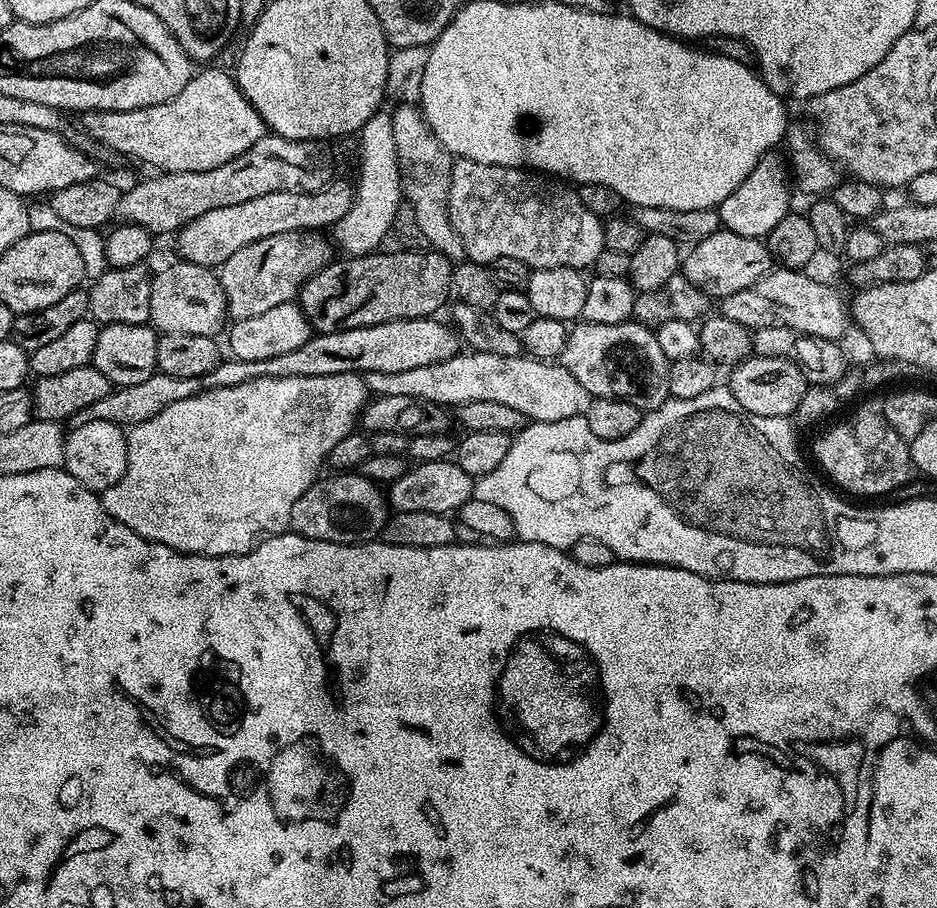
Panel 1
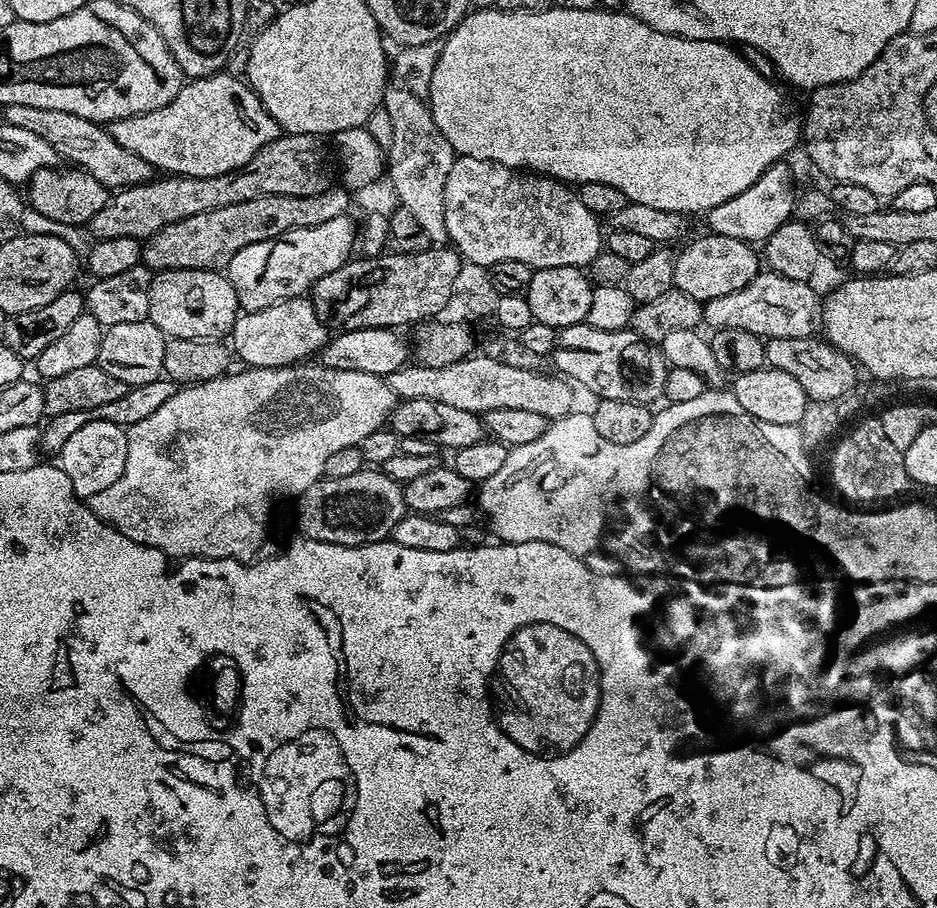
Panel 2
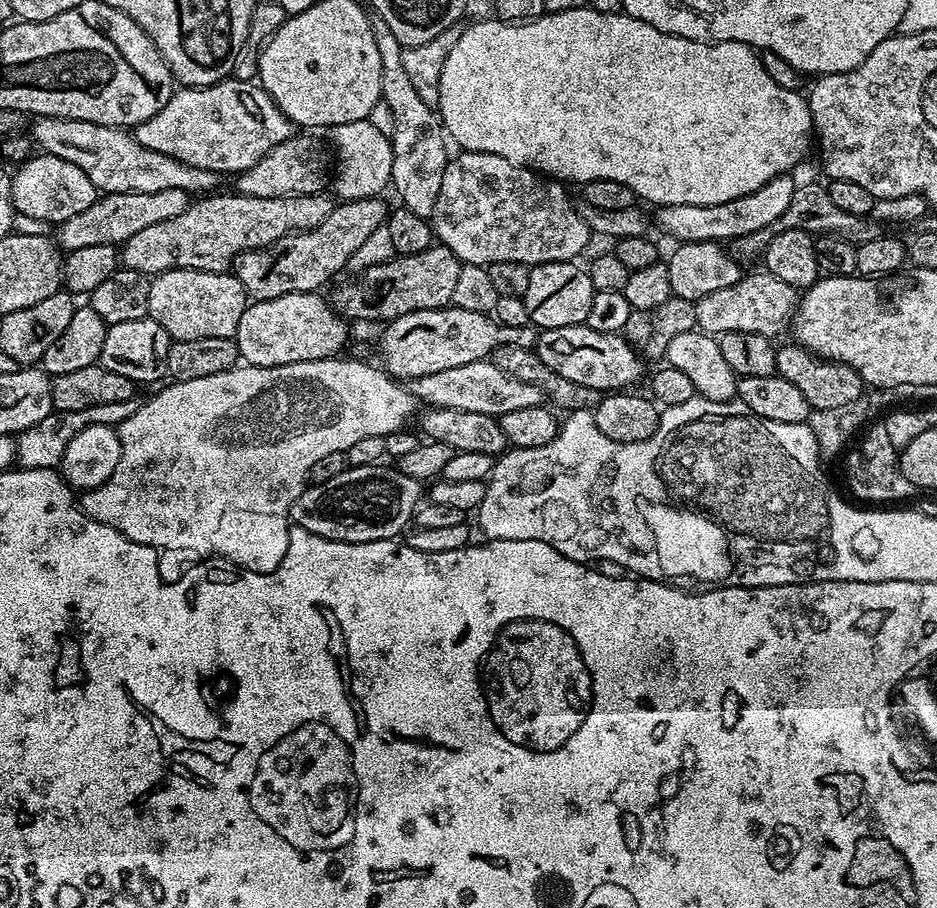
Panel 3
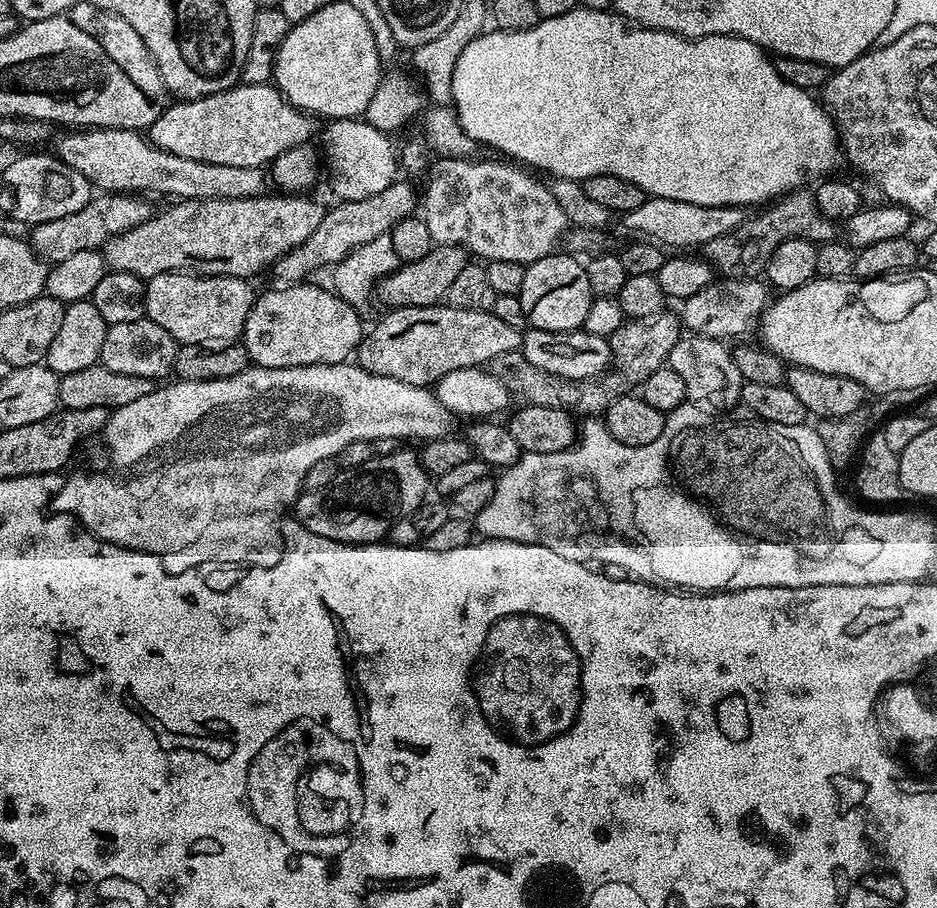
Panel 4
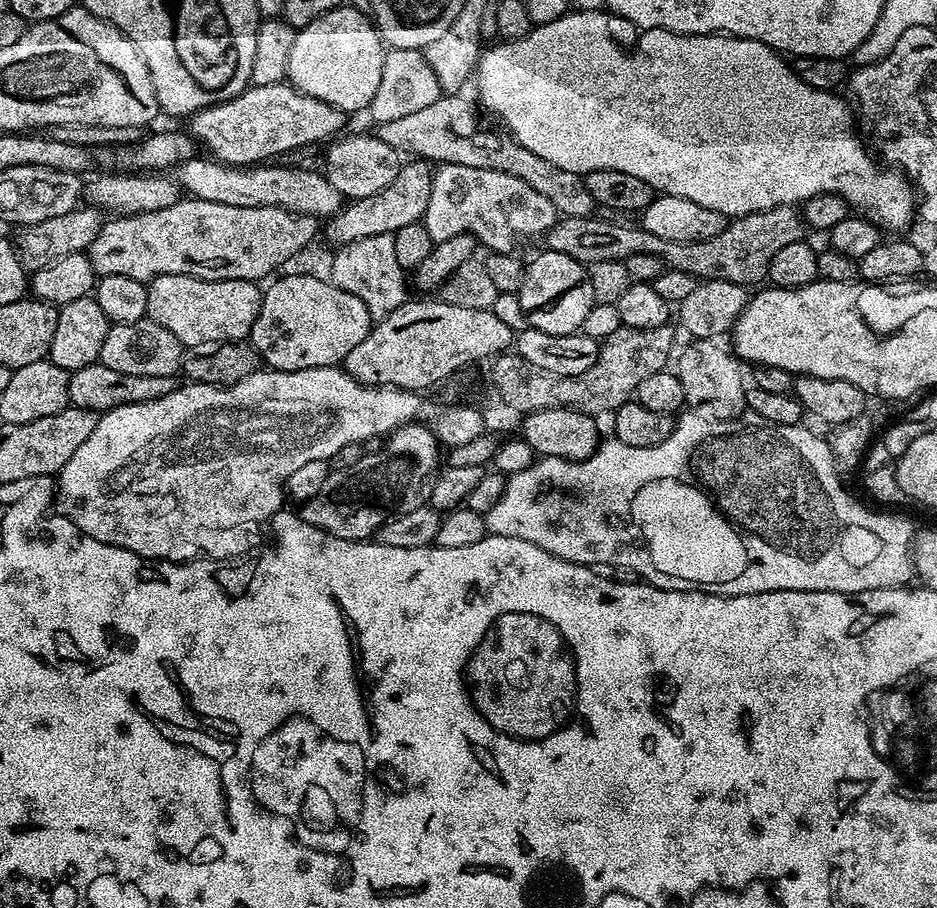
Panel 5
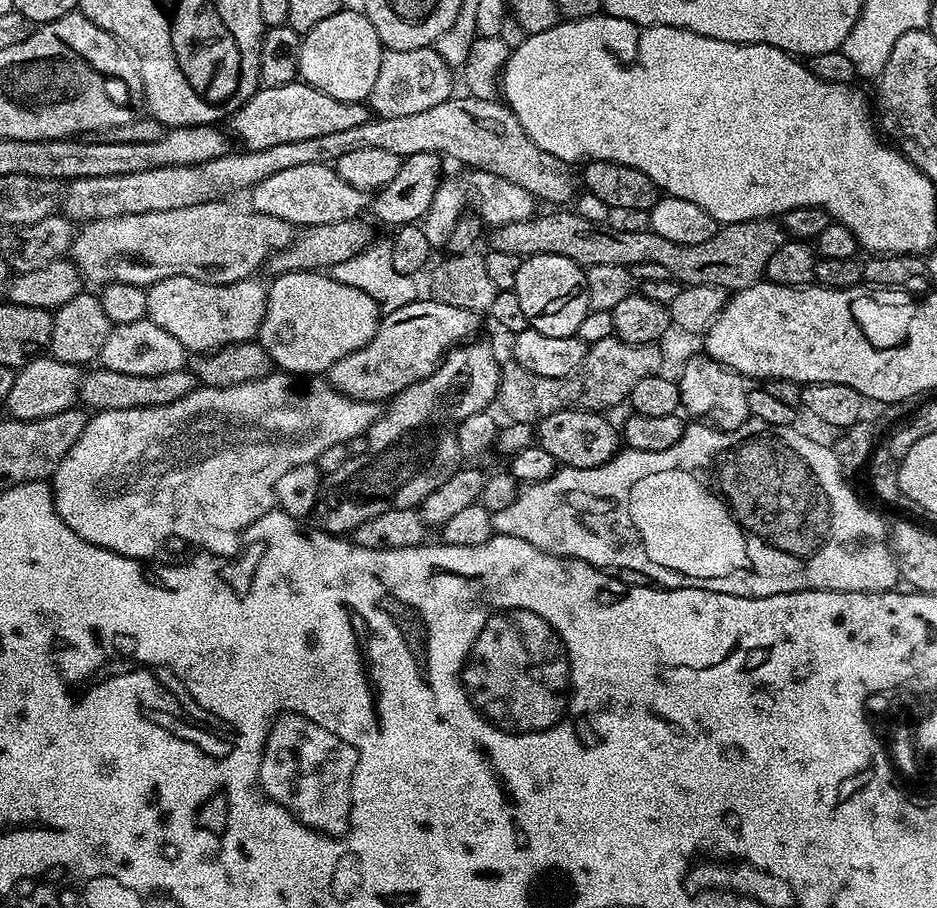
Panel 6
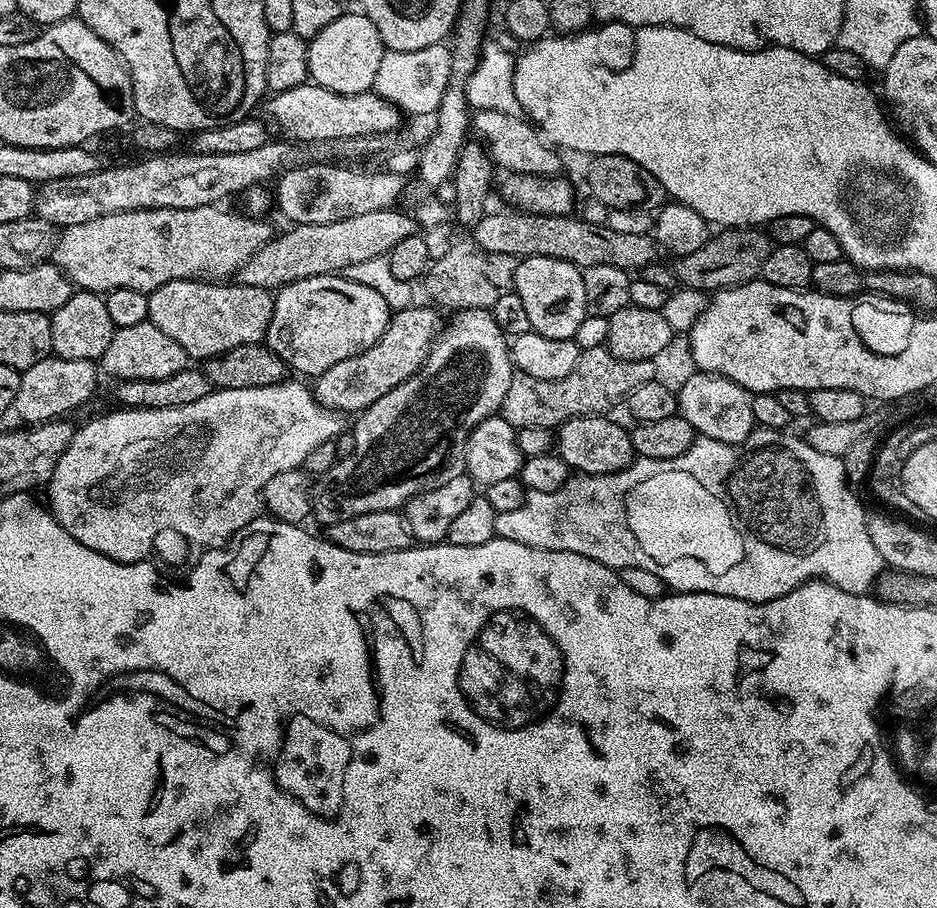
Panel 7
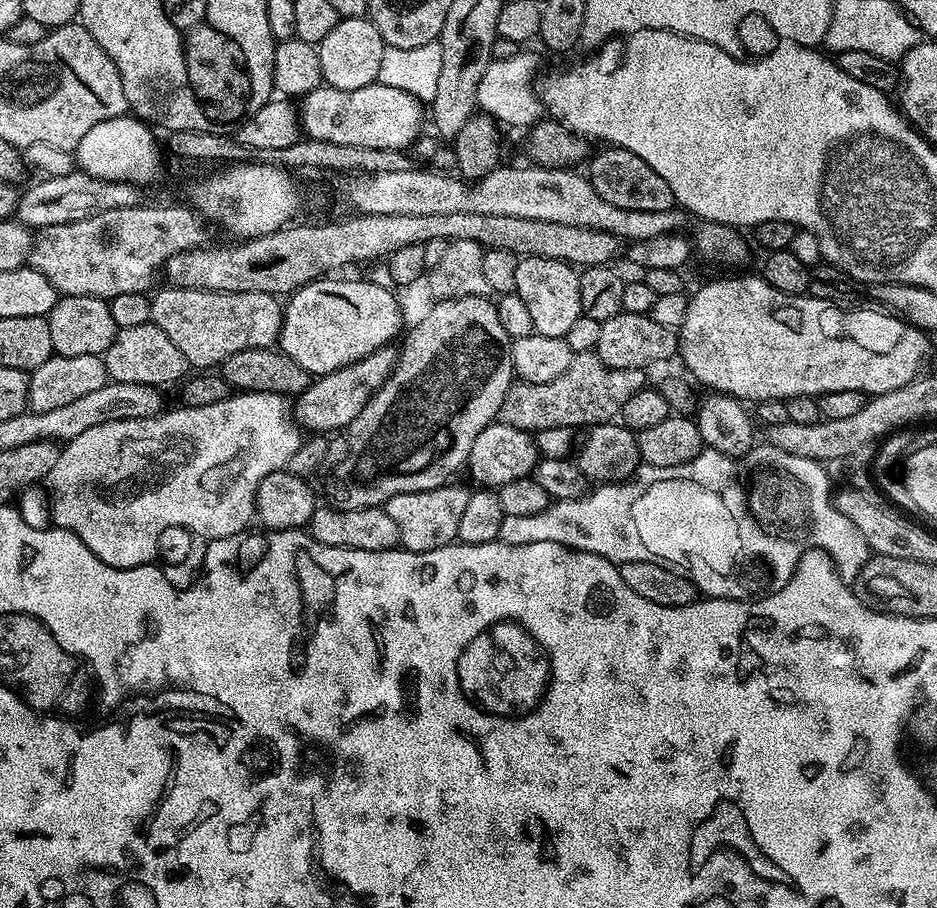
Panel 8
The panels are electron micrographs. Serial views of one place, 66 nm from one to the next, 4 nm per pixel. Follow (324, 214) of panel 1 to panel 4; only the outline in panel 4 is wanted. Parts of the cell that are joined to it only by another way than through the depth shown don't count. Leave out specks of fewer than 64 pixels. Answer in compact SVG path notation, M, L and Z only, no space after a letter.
M265 194L263 196L251 196L245 200L182 200L173 203L173 208L168 208L165 212L157 211L146 222L142 222L142 226L134 226L134 230L126 230L122 234L118 234L114 238L110 238L103 246L104 263L113 272L125 272L126 274L134 274L141 278L157 276L163 272L187 272L189 274L199 274L202 276L243 276L245 278L253 278L260 271L271 269L277 260L281 260L290 250L294 250L298 246L302 246L302 242L306 242L306 238L310 238L310 234L314 234L314 230L318 230L319 224L322 223L326 208L320 205L316 200L310 200L310 196L306 194L280 194L284 196L271 196Z

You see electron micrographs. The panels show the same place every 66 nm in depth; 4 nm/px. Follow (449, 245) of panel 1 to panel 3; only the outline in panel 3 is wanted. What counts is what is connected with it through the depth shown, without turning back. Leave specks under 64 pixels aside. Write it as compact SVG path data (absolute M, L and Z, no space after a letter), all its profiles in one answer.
M375 14L369 15L368 21L370 30L374 30L374 42L378 45L378 54L382 58L380 95L383 104L390 106L394 114L394 130L390 137L393 150L390 184L393 189L396 187L396 192L400 195L399 203L403 207L428 218L434 210L434 202L438 200L438 190L442 188L442 174L450 159L444 126L437 109L426 106L426 102L418 98L406 70L402 70L404 48L398 42L398 38L394 38L390 26L386 26L386 22L382 22L382 18Z

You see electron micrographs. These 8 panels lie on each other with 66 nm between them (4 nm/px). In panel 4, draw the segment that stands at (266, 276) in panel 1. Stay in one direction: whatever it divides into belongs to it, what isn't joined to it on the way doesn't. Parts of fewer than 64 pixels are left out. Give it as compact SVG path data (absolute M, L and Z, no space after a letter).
M397 178L380 194L373 194L370 198L358 201L341 200L333 204L333 208L329 207L325 211L318 230L314 230L314 234L310 234L310 238L306 238L302 246L290 250L272 265L271 275L276 275L281 285L305 283L309 278L315 277L312 275L319 268L331 269L352 251L357 250L358 246L373 241L378 235L391 233L392 228L398 226L398 222L417 211L418 192L415 192L403 178Z

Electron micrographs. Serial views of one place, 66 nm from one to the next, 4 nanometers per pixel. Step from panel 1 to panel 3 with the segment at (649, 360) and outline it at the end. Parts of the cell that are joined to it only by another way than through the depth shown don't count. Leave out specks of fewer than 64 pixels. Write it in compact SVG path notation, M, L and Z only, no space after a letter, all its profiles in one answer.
M587 323L543 329L536 337L534 351L543 364L554 370L554 374L562 374L562 378L571 384L591 388L596 394L631 389L631 384L638 383L644 376L645 361L641 353L623 335L602 334L598 330L590 330Z

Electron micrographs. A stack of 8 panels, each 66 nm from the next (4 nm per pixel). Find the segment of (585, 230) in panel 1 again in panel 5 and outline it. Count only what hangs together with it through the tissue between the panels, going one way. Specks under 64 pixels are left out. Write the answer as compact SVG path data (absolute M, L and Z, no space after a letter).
M457 164L439 165L432 173L430 202L422 221L433 244L446 242L454 234L472 232L480 220L480 204L476 200L492 200L492 245L493 252L516 252L523 240L543 237L558 219L556 207L534 190L530 182L514 178L514 174L502 174L498 170L482 170L474 166Z

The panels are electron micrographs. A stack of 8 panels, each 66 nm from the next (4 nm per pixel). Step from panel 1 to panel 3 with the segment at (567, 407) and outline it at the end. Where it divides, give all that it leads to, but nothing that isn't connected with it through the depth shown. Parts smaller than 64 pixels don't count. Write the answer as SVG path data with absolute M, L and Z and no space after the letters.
M488 360L470 362L466 366L454 366L451 370L438 370L438 374L426 374L426 378L407 381L408 393L416 397L421 405L433 408L453 408L454 410L474 410L478 414L500 417L510 414L510 410L522 410L525 406L538 406L542 394L538 386L522 382L506 370L498 370Z

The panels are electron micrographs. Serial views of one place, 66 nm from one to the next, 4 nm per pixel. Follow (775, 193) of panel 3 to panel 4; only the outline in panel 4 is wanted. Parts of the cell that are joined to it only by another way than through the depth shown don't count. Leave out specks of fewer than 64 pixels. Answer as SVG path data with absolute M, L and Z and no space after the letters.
M645 198L638 210L623 213L622 220L630 231L647 238L668 250L700 250L706 242L738 230L746 219L743 207L734 206L694 206L694 202L674 202L674 198Z

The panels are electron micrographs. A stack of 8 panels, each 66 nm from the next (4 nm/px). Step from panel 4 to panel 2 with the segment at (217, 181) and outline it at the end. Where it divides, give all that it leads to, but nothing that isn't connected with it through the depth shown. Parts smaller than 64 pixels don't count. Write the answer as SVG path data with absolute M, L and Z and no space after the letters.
M3 105L3 123L18 126L19 129L30 130L52 146L61 161L89 172L102 186L109 190L129 188L135 184L146 184L153 179L154 170L138 154L130 154L123 146L118 146L107 127L96 124L86 118L78 118L78 114L66 114L66 110L38 110L38 106Z

